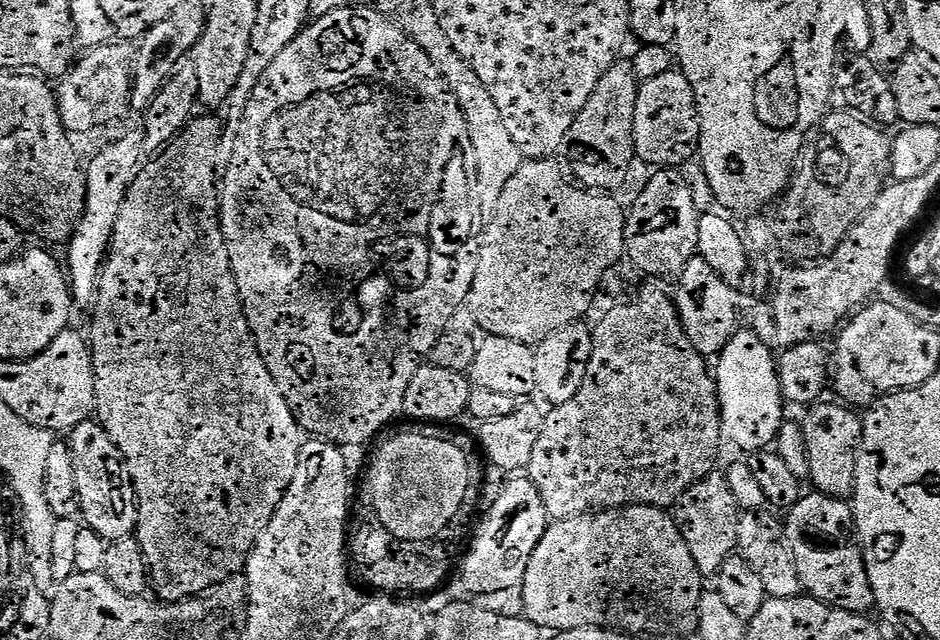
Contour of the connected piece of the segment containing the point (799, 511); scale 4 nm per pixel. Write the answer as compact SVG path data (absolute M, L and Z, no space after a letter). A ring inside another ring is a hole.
M815 490L801 495L793 508L786 512L786 539L792 555L794 566L798 570L801 589L807 595L832 608L841 608L847 612L868 614L873 611L872 587L866 570L864 553L860 541L856 539L856 523L852 517L852 506L847 499L838 496L828 496Z

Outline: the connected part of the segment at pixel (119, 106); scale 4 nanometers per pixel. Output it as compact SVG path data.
M123 43L103 44L85 51L55 85L60 123L69 133L76 134L76 132L88 132L91 128L100 128L103 124L118 119L127 108L130 108L132 62L130 52L124 48L127 47Z

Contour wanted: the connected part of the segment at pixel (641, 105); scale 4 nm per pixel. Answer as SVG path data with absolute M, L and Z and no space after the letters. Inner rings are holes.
M671 70L640 84L638 102L634 106L635 159L653 164L653 169L679 169L697 155L700 146L700 115L696 109L694 90L679 70Z

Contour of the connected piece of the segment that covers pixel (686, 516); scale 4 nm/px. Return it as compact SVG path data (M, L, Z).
M713 474L702 478L675 505L674 519L682 538L686 538L686 546L690 546L690 558L694 558L694 566L698 566L701 577L712 578L719 572L722 562L737 551L738 522L742 510L734 502L734 494L730 491L727 475Z

